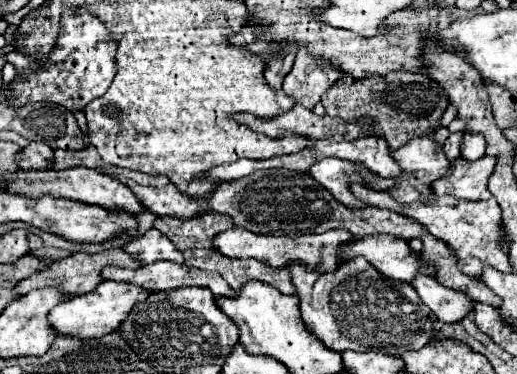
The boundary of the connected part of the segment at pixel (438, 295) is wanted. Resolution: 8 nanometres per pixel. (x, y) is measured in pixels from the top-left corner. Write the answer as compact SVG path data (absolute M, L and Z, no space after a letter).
M419 277L413 287L419 291L423 303L435 313L435 317L443 323L457 323L467 317L469 311L475 309L475 301L455 289L443 287L435 277Z

